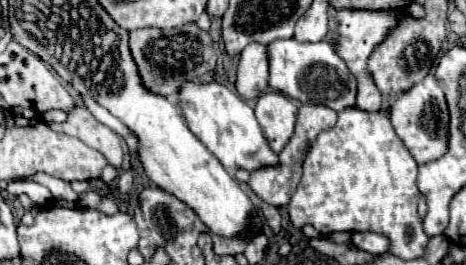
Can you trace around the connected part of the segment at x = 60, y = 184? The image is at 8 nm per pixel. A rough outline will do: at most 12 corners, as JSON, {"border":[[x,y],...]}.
{"border":[[48,174],[25,178],[52,192],[52,198],[76,202],[80,196],[72,186]]}

